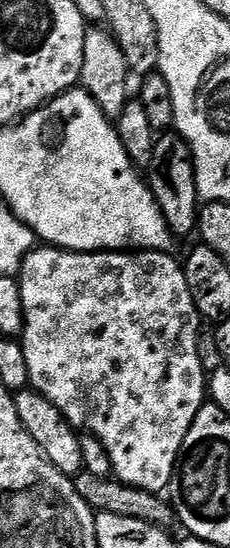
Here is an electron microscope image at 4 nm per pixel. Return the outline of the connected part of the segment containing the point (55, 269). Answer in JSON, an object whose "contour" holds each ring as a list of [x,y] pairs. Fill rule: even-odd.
{"contour":[[[38,246],[30,251],[23,258],[20,275],[17,277],[20,286],[20,294],[24,298],[24,318],[26,319],[26,328],[22,331],[20,343],[24,350],[24,359],[28,362],[28,374],[30,375],[29,387],[35,392],[39,392],[44,398],[48,398],[48,402],[52,402],[52,406],[56,406],[56,410],[60,410],[60,414],[64,414],[64,418],[75,430],[87,436],[94,436],[104,446],[104,450],[108,450],[108,458],[112,458],[112,466],[114,467],[113,475],[118,480],[127,484],[128,487],[136,487],[140,490],[150,491],[154,493],[165,493],[165,488],[169,489],[176,480],[176,469],[178,466],[178,457],[182,455],[182,447],[184,446],[184,438],[188,434],[188,430],[192,426],[192,422],[196,418],[196,414],[202,409],[204,401],[208,396],[208,368],[202,365],[202,352],[198,349],[198,331],[204,327],[204,321],[198,315],[196,310],[196,302],[192,298],[192,290],[190,283],[186,277],[186,269],[181,263],[174,261],[173,255],[164,252],[152,252],[149,250],[103,250],[101,252],[67,252],[64,248],[55,248],[53,246]]]}

